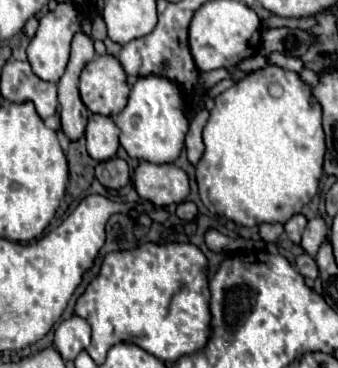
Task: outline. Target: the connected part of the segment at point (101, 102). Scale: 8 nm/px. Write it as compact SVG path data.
M96 56L80 76L80 96L90 112L116 116L124 110L130 86L122 64L110 56Z

